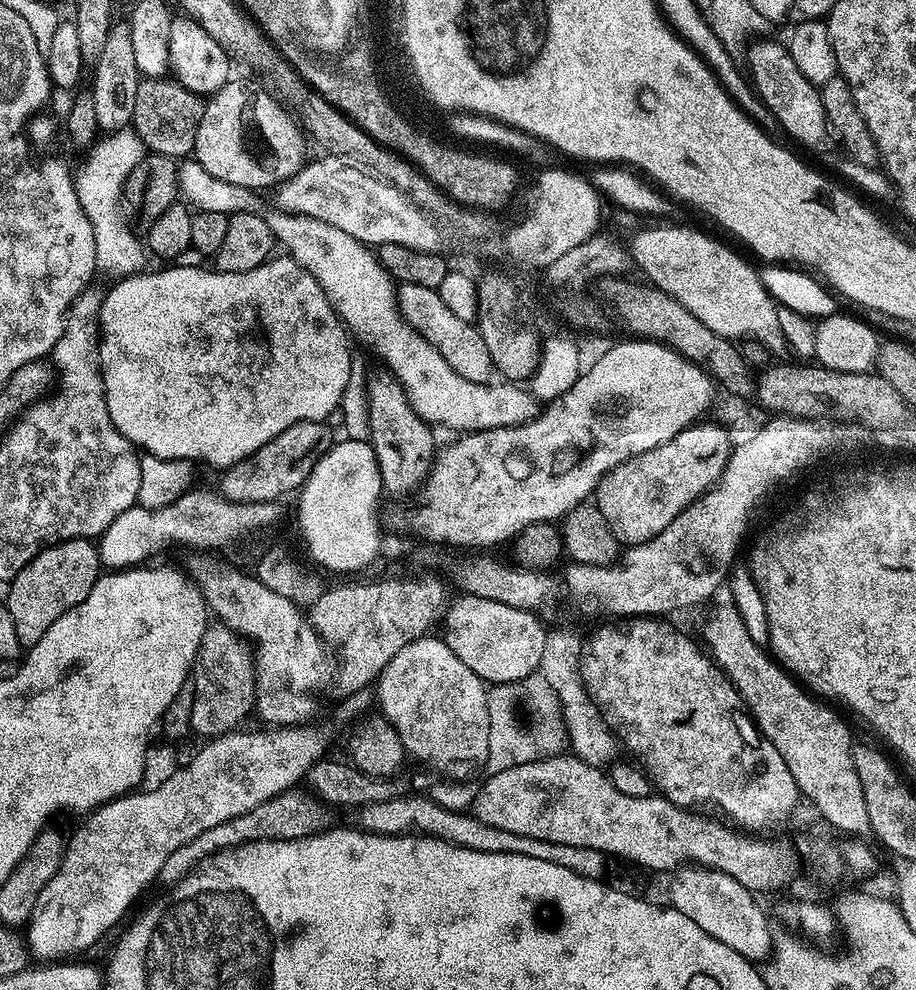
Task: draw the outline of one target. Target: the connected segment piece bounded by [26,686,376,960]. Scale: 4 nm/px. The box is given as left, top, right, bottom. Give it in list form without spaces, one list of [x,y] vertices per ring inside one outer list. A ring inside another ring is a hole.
[[[371,687],[358,689],[341,697],[330,720],[320,726],[311,724],[285,725],[261,728],[256,732],[237,730],[213,737],[192,760],[177,767],[176,772],[162,782],[155,791],[134,790],[100,805],[87,816],[88,820],[67,839],[61,866],[54,878],[44,886],[27,923],[26,942],[31,953],[41,960],[52,960],[90,947],[102,934],[114,927],[141,894],[142,890],[159,877],[162,863],[179,846],[192,841],[198,834],[218,826],[230,818],[248,813],[279,793],[299,785],[313,765],[327,757],[328,748],[346,725],[351,727],[376,702]]]

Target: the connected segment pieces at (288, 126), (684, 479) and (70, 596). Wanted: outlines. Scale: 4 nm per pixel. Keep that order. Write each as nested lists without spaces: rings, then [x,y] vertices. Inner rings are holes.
[[[236,78],[229,79],[218,91],[211,93],[212,100],[203,105],[204,113],[196,131],[194,159],[206,170],[206,174],[214,174],[214,178],[222,178],[222,182],[230,182],[234,186],[246,186],[253,190],[275,189],[291,179],[306,163],[304,157],[305,133],[299,123],[267,92],[256,84],[243,84]]]
[[[704,423],[684,428],[670,442],[624,460],[601,477],[594,503],[618,542],[629,546],[653,538],[718,481],[730,456],[729,434],[723,425]]]
[[[91,539],[61,540],[59,543],[49,544],[29,561],[28,565],[18,573],[7,585],[8,600],[6,606],[10,610],[10,618],[14,618],[14,626],[18,630],[18,638],[21,645],[31,646],[50,630],[52,623],[64,613],[78,606],[94,590],[96,581],[102,575],[100,553],[97,545]]]

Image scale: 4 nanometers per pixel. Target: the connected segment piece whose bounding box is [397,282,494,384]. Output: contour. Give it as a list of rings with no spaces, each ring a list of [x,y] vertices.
[[[404,282],[397,289],[397,303],[404,320],[424,338],[444,358],[450,366],[464,378],[479,384],[487,384],[494,376],[490,350],[486,350],[486,342],[482,342],[479,327],[473,321],[458,318],[446,302],[442,302],[439,291],[424,282]]]

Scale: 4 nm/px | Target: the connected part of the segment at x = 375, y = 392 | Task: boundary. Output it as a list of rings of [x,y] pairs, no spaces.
[[[395,382],[368,385],[370,443],[380,467],[384,488],[392,492],[415,489],[428,475],[438,451],[438,443],[432,437],[433,425],[423,420],[410,406],[404,389]]]

